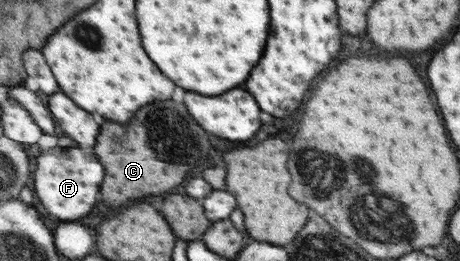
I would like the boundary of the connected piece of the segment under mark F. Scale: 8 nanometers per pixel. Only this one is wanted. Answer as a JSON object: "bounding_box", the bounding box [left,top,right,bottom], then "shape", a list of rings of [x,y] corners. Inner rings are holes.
{"bounding_box":[34,148,104,220],"shape":[[[52,148],[38,158],[34,188],[36,196],[42,200],[50,214],[58,216],[60,220],[78,220],[90,214],[92,206],[96,204],[104,176],[104,166],[94,154],[86,154],[80,148]]]}

